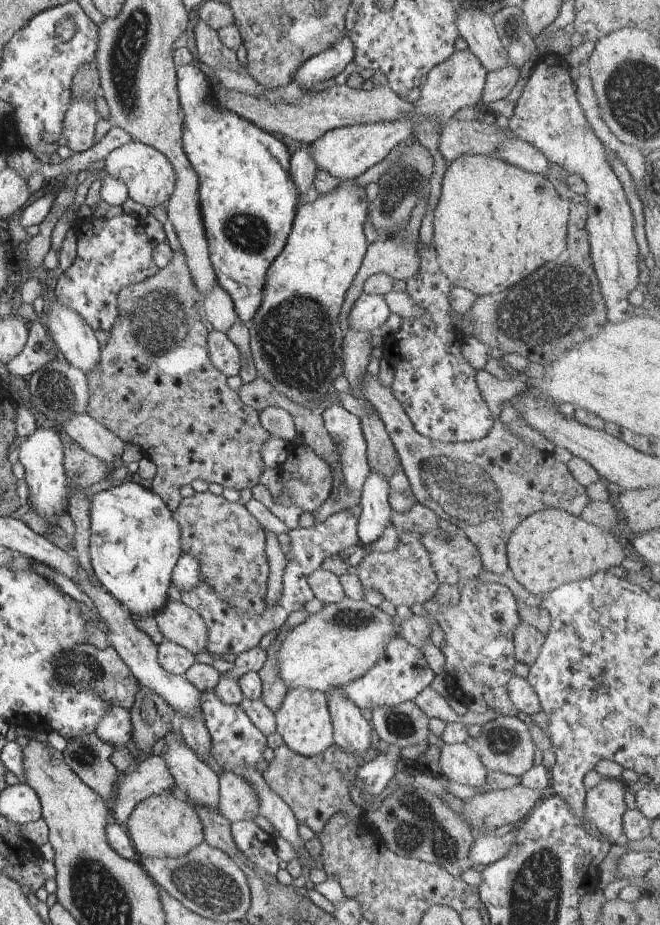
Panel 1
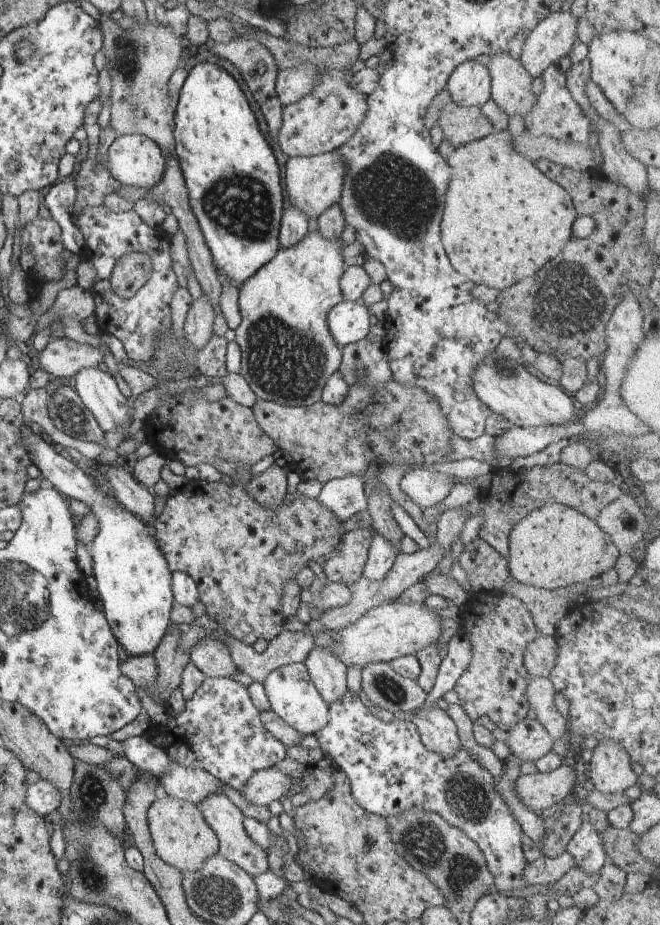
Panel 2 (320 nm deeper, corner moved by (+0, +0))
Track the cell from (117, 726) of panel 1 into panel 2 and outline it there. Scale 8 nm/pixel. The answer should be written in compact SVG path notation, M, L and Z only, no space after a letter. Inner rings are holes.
M129 737L122 744L123 756L142 772L160 778L171 769L167 753L154 746L147 737Z

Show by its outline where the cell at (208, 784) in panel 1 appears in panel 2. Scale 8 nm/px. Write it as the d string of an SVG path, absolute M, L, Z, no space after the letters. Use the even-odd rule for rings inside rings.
M216 793L203 800L198 807L208 826L217 834L219 840L218 854L243 868L251 877L264 874L264 872L272 869L272 865L267 859L267 852L259 844L256 844L246 832L243 825L245 816L226 795Z

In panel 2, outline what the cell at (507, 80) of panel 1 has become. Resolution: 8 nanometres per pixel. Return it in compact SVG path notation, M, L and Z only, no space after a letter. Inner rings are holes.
M560 10L544 17L528 32L519 61L533 78L571 54L572 46L579 42L576 33L578 19L570 10Z

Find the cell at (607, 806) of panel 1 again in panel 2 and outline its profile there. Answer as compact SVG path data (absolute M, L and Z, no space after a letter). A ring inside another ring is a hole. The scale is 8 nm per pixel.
M602 739L592 749L590 778L597 790L620 792L638 784L638 775L630 767L631 756L612 739Z

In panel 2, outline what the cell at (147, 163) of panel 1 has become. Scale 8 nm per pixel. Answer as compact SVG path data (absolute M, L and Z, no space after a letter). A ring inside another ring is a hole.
M122 135L111 144L107 166L112 178L122 185L155 187L163 178L165 156L144 135Z

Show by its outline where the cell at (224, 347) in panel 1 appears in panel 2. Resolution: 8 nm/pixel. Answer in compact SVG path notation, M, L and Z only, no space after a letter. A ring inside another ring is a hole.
M214 335L210 337L208 344L198 350L195 356L195 365L200 374L205 374L214 378L214 376L223 377L226 373L226 354L227 341L224 336Z

